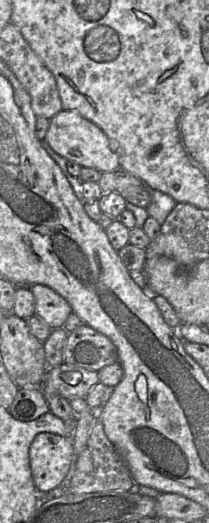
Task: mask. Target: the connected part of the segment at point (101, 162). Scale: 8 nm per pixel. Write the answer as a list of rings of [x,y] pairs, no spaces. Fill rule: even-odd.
[[[62,109],[52,117],[45,140],[57,154],[82,167],[93,168],[101,173],[120,169],[118,156],[111,149],[109,138],[103,130],[76,111]]]

